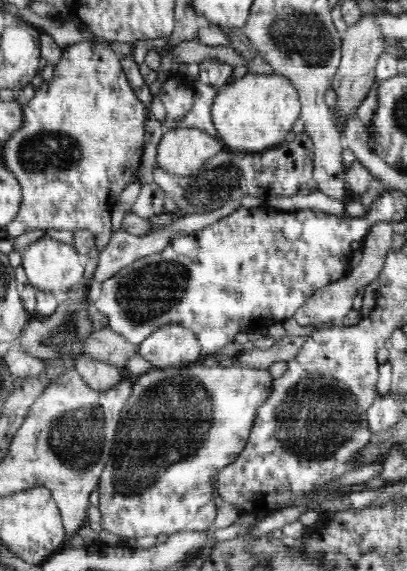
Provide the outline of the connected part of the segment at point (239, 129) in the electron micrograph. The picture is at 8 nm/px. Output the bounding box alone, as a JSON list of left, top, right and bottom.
[211,73,302,153]

